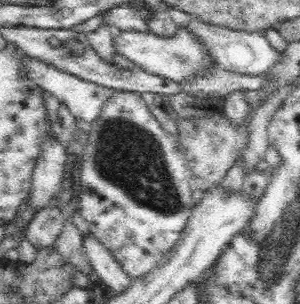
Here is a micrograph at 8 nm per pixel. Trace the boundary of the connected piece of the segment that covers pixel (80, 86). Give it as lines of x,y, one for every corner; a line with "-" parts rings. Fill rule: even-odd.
27,57
26,62
36,82
40,83
44,90
56,96
60,102
66,102
75,117
82,117
84,122
88,123
97,118
102,102
108,98
111,90
68,76

